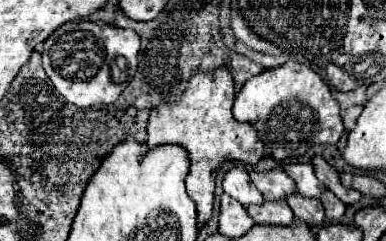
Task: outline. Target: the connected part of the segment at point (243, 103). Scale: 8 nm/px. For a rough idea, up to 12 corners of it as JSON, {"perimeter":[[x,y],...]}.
{"perimeter":[[286,62],[232,110],[280,166],[344,134],[318,72]]}

